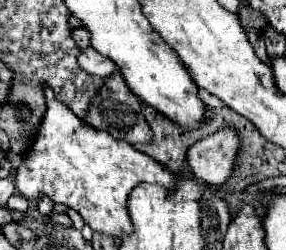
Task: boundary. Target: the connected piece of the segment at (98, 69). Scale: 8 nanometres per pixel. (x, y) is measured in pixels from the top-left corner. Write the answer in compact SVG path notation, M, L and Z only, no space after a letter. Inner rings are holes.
M92 47L88 49L82 49L82 55L78 57L78 63L84 71L88 71L90 75L96 75L96 77L102 77L106 79L108 75L112 75L116 71L116 65L114 61L106 59L104 55L100 55L98 51L94 51Z

